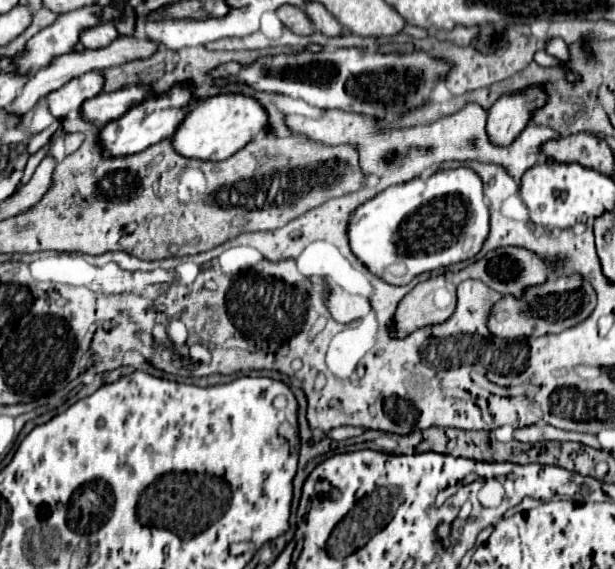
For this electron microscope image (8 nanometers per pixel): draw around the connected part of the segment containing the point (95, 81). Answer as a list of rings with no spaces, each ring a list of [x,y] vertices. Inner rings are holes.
[[[87,72],[75,80],[69,80],[59,90],[47,96],[49,110],[55,118],[65,118],[71,110],[79,110],[81,104],[89,98],[95,98],[103,92],[103,74],[101,72]]]

